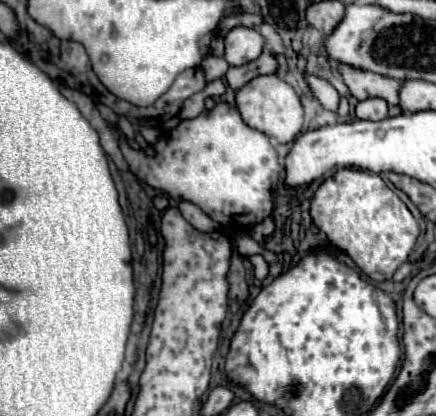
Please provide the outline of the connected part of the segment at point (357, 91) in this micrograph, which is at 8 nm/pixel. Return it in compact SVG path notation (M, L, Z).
M338 65L338 71L342 73L352 97L356 97L358 101L364 101L368 97L380 97L386 99L388 105L398 105L398 91L402 89L402 81L382 77L370 71L358 71L346 65Z

